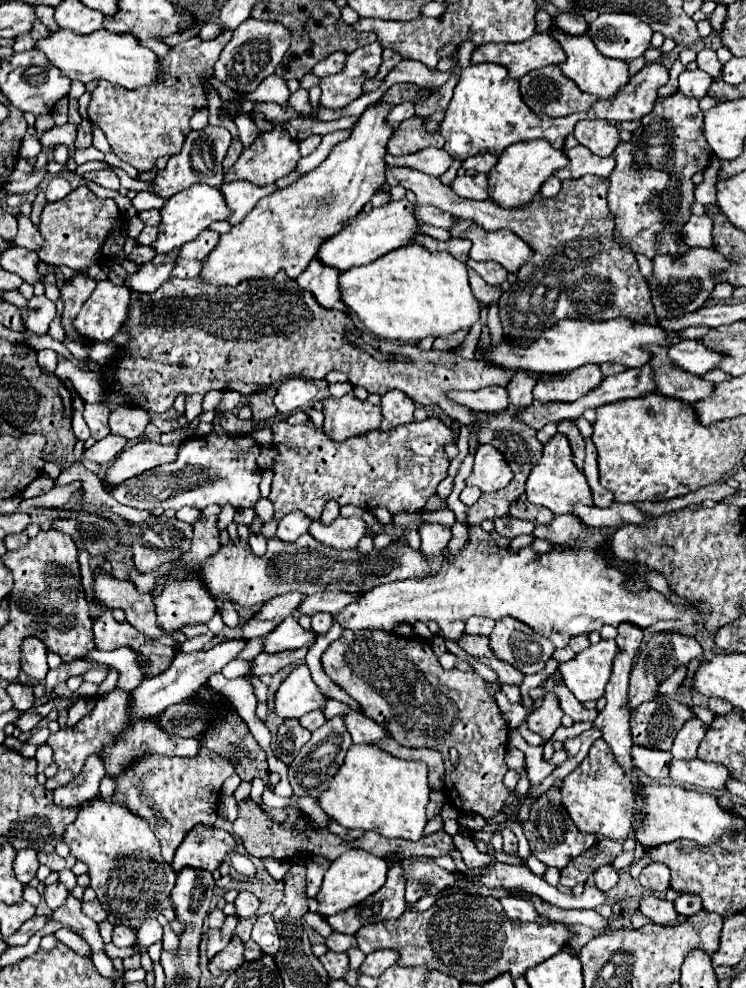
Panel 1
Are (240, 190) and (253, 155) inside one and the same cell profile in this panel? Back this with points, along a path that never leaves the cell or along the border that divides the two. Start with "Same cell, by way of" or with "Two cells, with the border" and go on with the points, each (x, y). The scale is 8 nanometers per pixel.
Two cells, with the border (223, 183), (229, 184), (230, 182), (236, 182), (236, 180), (247, 180), (256, 186), (267, 186), (276, 183)

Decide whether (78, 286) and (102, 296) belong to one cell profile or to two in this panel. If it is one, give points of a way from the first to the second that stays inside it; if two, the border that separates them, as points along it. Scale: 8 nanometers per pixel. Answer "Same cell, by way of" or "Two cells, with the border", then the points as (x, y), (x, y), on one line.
Two cells, with the border (81, 337), (73, 331), (72, 322), (81, 310), (84, 302), (92, 295), (97, 283)

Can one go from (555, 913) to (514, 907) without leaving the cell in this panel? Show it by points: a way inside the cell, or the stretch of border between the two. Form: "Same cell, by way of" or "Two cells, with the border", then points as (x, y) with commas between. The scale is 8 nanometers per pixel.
Two cells, with the border (520, 895), (522, 898), (531, 900), (534, 903), (536, 910), (539, 910), (540, 914), (547, 915), (548, 918), (551, 918), (553, 920), (553, 923)

